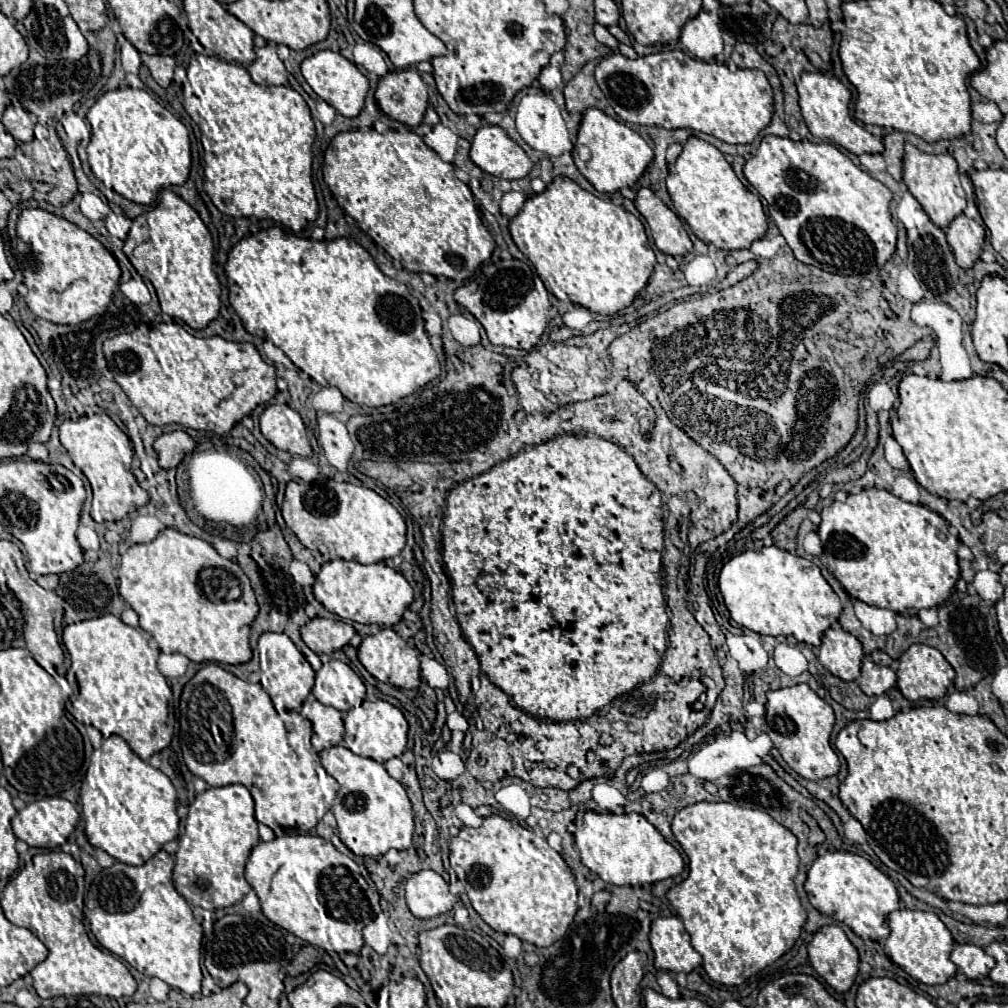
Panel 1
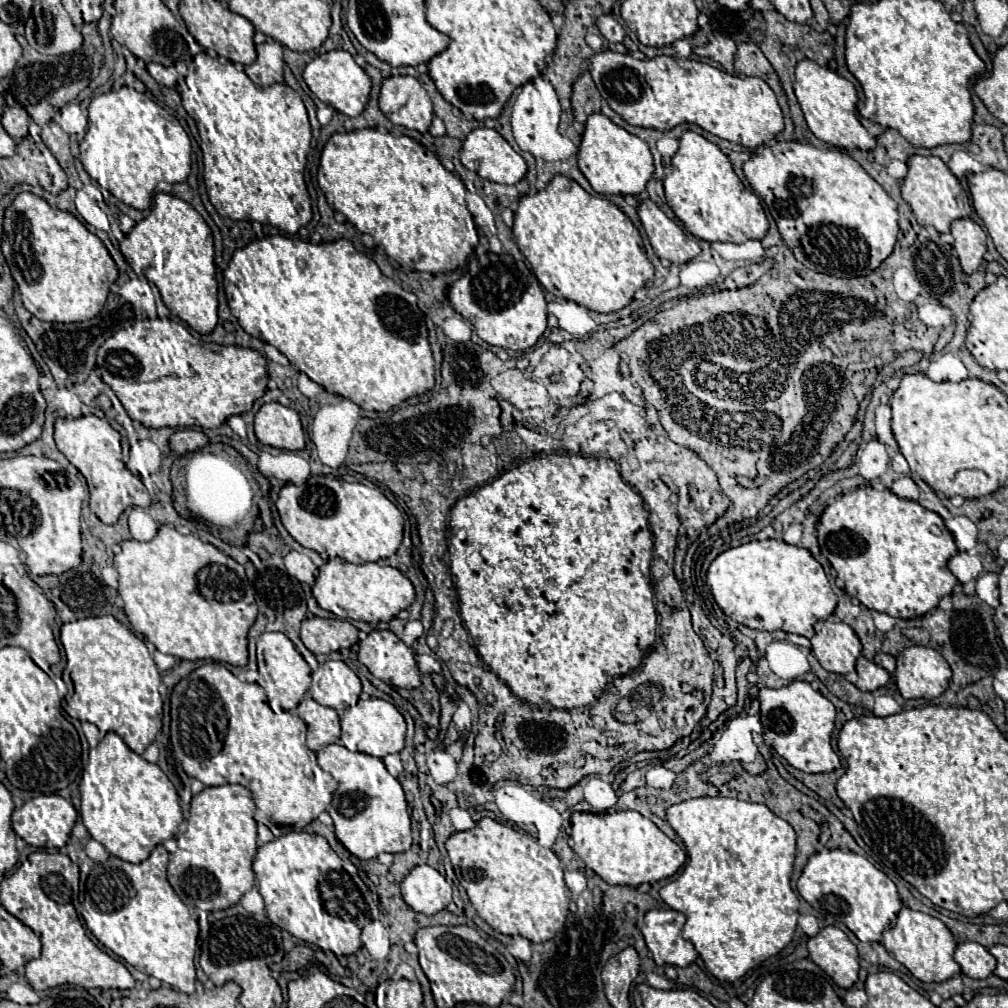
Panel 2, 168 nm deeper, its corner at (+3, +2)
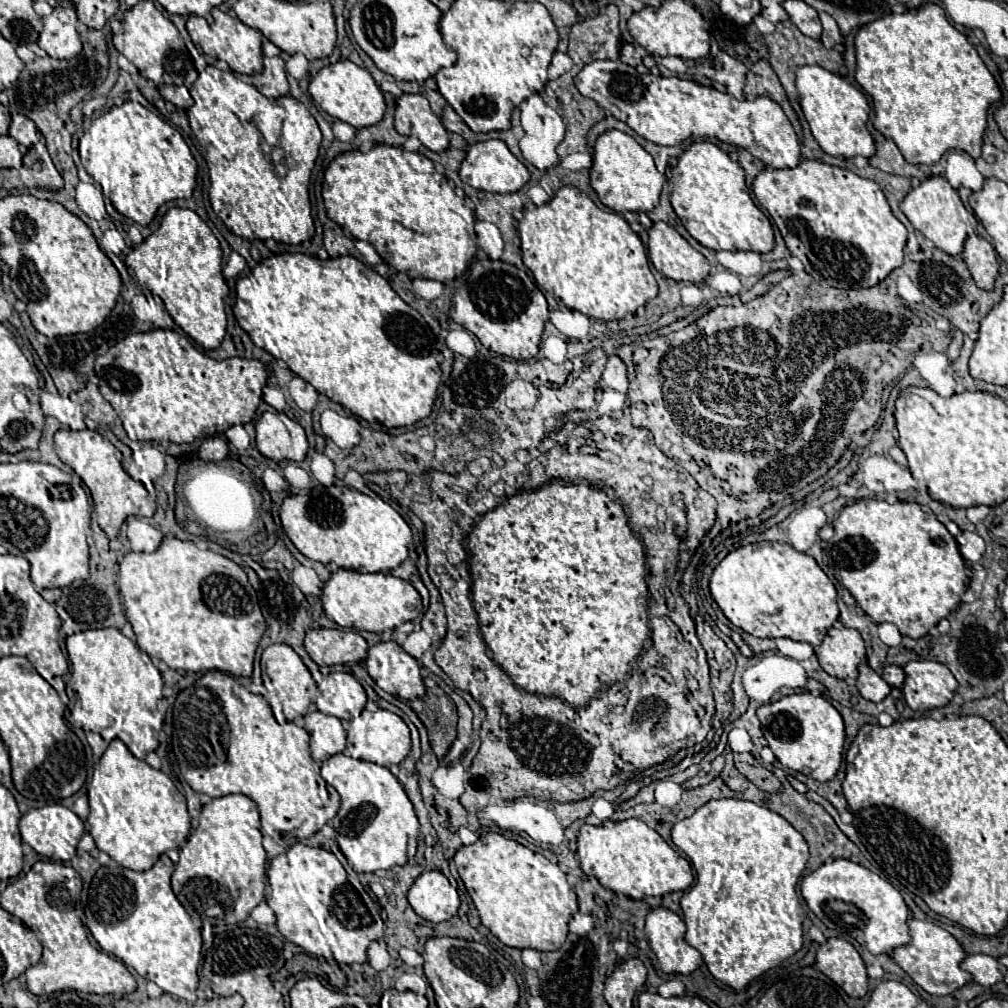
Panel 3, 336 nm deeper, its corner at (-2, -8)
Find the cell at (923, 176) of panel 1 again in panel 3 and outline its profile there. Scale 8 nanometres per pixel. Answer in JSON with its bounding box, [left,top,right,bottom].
[901,176,978,256]

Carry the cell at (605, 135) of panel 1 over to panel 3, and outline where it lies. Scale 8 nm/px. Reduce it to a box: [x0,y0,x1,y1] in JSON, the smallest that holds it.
[591,130,665,212]

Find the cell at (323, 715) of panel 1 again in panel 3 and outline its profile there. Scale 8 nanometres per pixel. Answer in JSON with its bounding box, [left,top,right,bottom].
[303,710,345,762]

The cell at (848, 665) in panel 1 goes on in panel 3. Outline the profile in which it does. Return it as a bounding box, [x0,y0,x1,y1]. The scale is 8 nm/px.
[815,624,865,678]

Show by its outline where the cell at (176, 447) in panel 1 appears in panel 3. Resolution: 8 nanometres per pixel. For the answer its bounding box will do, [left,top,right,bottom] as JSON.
[199,436,229,462]

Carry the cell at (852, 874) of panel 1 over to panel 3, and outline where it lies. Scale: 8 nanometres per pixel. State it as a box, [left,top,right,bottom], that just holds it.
[801,858,911,954]

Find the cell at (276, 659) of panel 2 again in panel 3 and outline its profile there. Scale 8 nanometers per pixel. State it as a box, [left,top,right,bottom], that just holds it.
[261,644,317,720]

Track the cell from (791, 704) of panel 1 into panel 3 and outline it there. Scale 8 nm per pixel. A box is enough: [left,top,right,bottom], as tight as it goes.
[757,692,845,782]

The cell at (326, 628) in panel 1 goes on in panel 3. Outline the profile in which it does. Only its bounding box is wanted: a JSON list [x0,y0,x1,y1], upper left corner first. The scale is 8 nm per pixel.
[305,630,367,666]

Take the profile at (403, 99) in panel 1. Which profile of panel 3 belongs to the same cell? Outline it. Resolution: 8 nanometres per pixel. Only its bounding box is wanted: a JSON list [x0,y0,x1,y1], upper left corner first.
[395,94,449,152]

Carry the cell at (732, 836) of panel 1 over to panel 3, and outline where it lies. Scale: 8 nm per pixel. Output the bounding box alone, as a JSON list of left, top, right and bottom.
[671,798,809,990]

